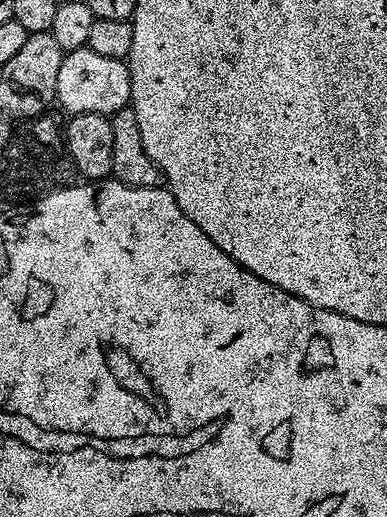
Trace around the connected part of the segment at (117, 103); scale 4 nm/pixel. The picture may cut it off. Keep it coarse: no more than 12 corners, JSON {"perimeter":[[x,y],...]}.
{"perimeter":[[63,53],[52,90],[67,115],[130,105],[130,67]]}

